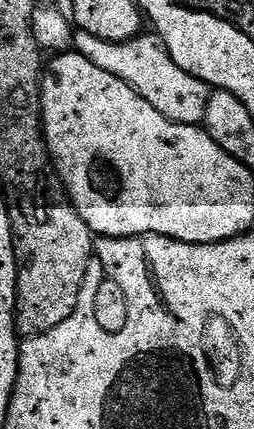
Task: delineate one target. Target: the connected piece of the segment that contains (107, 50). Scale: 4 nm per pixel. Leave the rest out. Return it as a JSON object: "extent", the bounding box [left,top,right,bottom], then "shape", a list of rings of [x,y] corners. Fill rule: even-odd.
{"extent":[72,30,211,126],"shape":[[[78,30],[74,33],[72,48],[96,66],[100,66],[100,70],[108,70],[108,74],[132,85],[153,108],[160,110],[160,114],[164,114],[177,124],[198,126],[205,121],[211,89],[203,80],[196,79],[191,72],[180,70],[180,66],[172,62],[168,50],[162,45],[161,36],[143,34],[135,40],[117,44],[104,38],[96,38],[96,34]]]}

